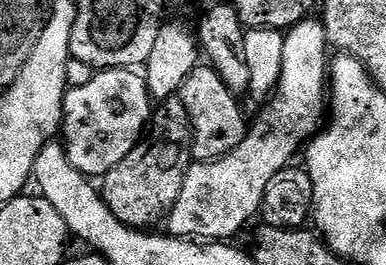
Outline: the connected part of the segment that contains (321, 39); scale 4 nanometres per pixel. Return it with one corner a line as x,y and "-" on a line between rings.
304,19
286,30
279,85
270,100
262,106
264,109
260,111
259,118
248,128
245,139
241,139
241,143
233,151
229,151
229,155
220,157
217,161
192,164
191,170
187,172
185,187
181,187
181,195
165,222
166,232
170,236
206,239
211,243
231,239
234,233
239,233
246,227
247,221
254,217
256,219
262,210
269,181
290,166
295,161
295,152
299,148
300,152
320,132
325,121
325,102
329,97
329,42
322,20
311,20

